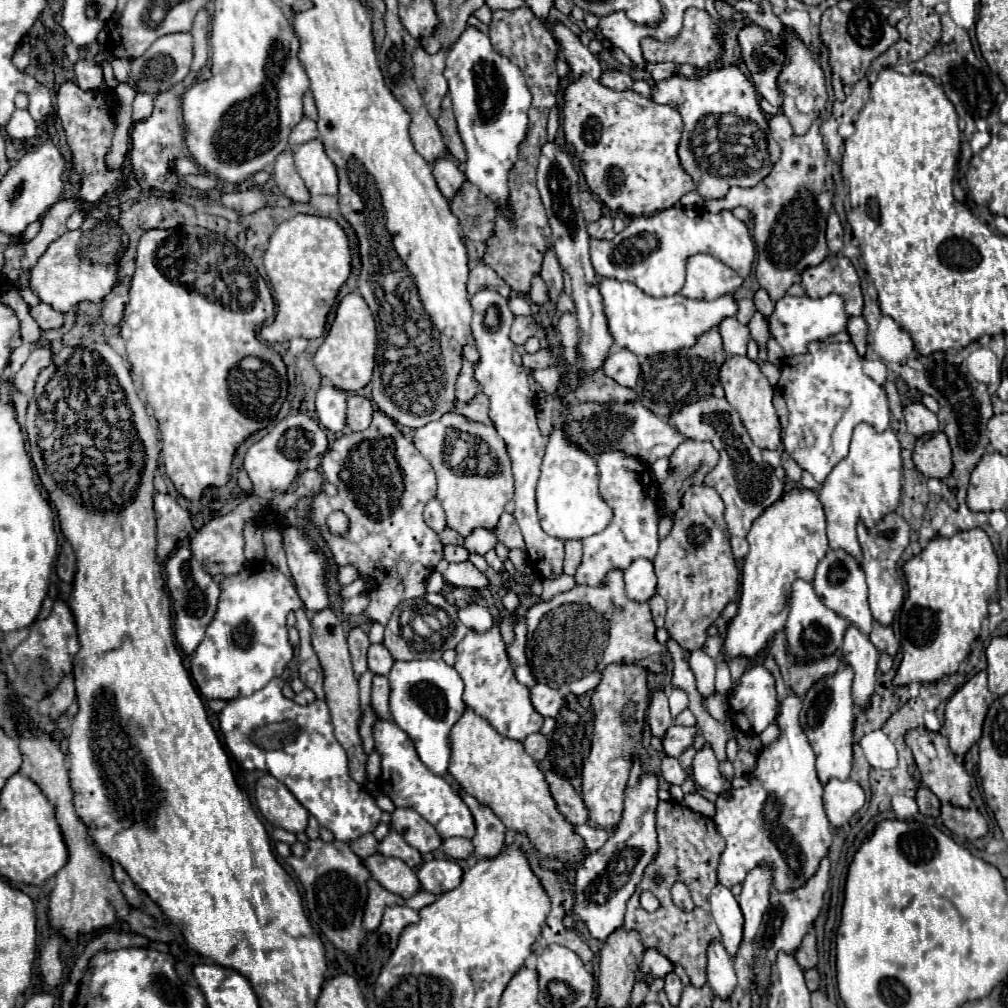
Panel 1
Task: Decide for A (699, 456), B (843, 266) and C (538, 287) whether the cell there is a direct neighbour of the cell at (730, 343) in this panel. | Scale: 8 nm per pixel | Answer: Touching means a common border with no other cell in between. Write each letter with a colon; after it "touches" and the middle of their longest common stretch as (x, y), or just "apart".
A: apart
B: apart
C: apart

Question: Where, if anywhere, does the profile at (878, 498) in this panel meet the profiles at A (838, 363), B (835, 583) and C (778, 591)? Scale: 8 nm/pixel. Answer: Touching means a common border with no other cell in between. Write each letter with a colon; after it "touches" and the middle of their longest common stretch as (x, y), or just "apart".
A: touches (849, 444)
B: touches (846, 551)
C: touches (825, 520)

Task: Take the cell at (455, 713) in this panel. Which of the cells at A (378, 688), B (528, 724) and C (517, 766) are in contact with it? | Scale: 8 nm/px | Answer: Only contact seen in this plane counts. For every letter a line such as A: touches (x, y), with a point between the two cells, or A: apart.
A: touches (388, 695)
B: touches (462, 683)
C: touches (449, 739)

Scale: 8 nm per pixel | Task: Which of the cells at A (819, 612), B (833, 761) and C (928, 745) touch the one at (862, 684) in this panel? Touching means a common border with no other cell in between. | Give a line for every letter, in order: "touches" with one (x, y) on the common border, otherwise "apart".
A: touches (843, 636)
B: touches (851, 685)
C: apart

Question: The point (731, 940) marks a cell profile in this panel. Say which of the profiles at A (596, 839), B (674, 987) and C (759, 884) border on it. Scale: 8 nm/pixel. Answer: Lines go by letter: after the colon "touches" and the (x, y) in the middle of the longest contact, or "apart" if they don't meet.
A: apart
B: apart
C: touches (743, 919)

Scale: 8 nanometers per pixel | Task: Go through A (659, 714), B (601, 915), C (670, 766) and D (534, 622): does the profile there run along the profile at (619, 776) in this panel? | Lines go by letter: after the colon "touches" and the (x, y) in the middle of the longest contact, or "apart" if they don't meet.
A: touches (648, 706)
B: touches (622, 811)
C: apart
D: touches (617, 662)

